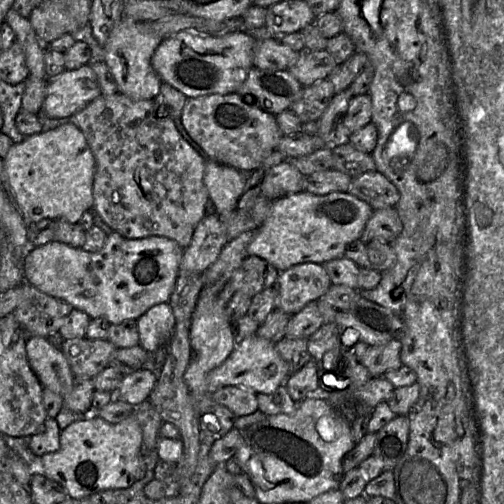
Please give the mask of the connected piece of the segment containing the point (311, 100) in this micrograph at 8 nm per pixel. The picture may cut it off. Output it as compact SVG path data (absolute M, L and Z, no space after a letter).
M330 78L302 88L290 107L302 123L317 121L328 108L335 92Z

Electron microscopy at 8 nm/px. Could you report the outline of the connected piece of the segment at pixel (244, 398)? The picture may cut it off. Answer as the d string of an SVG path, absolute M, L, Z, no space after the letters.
M221 387L211 394L211 399L214 403L227 407L237 417L249 415L258 410L257 394L243 387Z

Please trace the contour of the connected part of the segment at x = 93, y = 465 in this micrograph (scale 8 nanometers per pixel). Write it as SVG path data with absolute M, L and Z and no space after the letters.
M134 414L119 423L86 417L61 431L59 449L42 455L37 470L60 483L68 496L81 499L98 491L131 486L136 481L142 446L142 430Z

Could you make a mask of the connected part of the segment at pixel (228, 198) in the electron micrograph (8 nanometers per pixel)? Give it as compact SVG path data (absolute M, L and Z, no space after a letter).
M204 158L203 183L208 191L209 201L215 207L218 217L229 216L235 210L243 193L247 178L239 170Z

